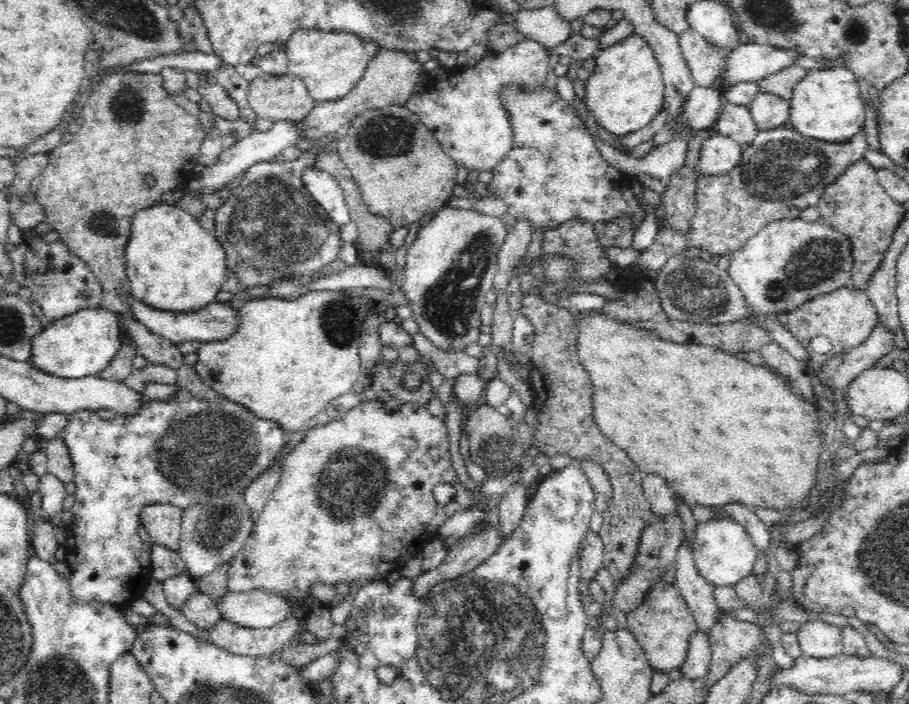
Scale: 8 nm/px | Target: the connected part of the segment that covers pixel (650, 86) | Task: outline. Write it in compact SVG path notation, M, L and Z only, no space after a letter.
M634 34L599 51L595 68L585 82L585 106L606 132L626 136L639 131L662 110L665 84L661 66L650 45Z

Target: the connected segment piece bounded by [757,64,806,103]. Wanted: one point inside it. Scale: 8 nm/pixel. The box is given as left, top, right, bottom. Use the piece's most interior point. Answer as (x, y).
(781, 83)

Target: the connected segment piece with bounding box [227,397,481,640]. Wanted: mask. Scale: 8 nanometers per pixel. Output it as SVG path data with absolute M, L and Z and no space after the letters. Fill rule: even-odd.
M372 398L361 403L356 408L341 417L326 424L325 426L309 427L304 426L299 432L287 435L282 448L275 454L274 460L270 460L270 466L262 470L252 484L248 484L245 489L246 501L250 504L250 509L254 510L254 526L247 543L238 554L228 562L227 588L246 591L270 591L286 599L290 605L290 612L306 608L307 611L301 614L304 630L317 636L319 640L330 638L334 632L336 624L332 620L332 605L340 601L338 592L334 584L360 584L361 588L370 583L380 583L393 571L400 570L406 562L412 559L413 555L430 541L440 537L439 528L450 516L454 516L460 510L476 508L481 501L480 491L470 490L457 475L454 468L453 456L449 451L449 438L443 417L436 417L427 408L419 407L416 404L408 404L402 409L388 409L382 402ZM438 484L451 484L456 489L456 496L449 504L438 504L434 498L434 488Z

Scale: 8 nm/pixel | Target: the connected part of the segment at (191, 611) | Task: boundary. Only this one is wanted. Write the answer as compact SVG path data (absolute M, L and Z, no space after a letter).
M198 592L187 600L180 611L192 625L203 631L211 631L223 619L216 602L210 596Z

